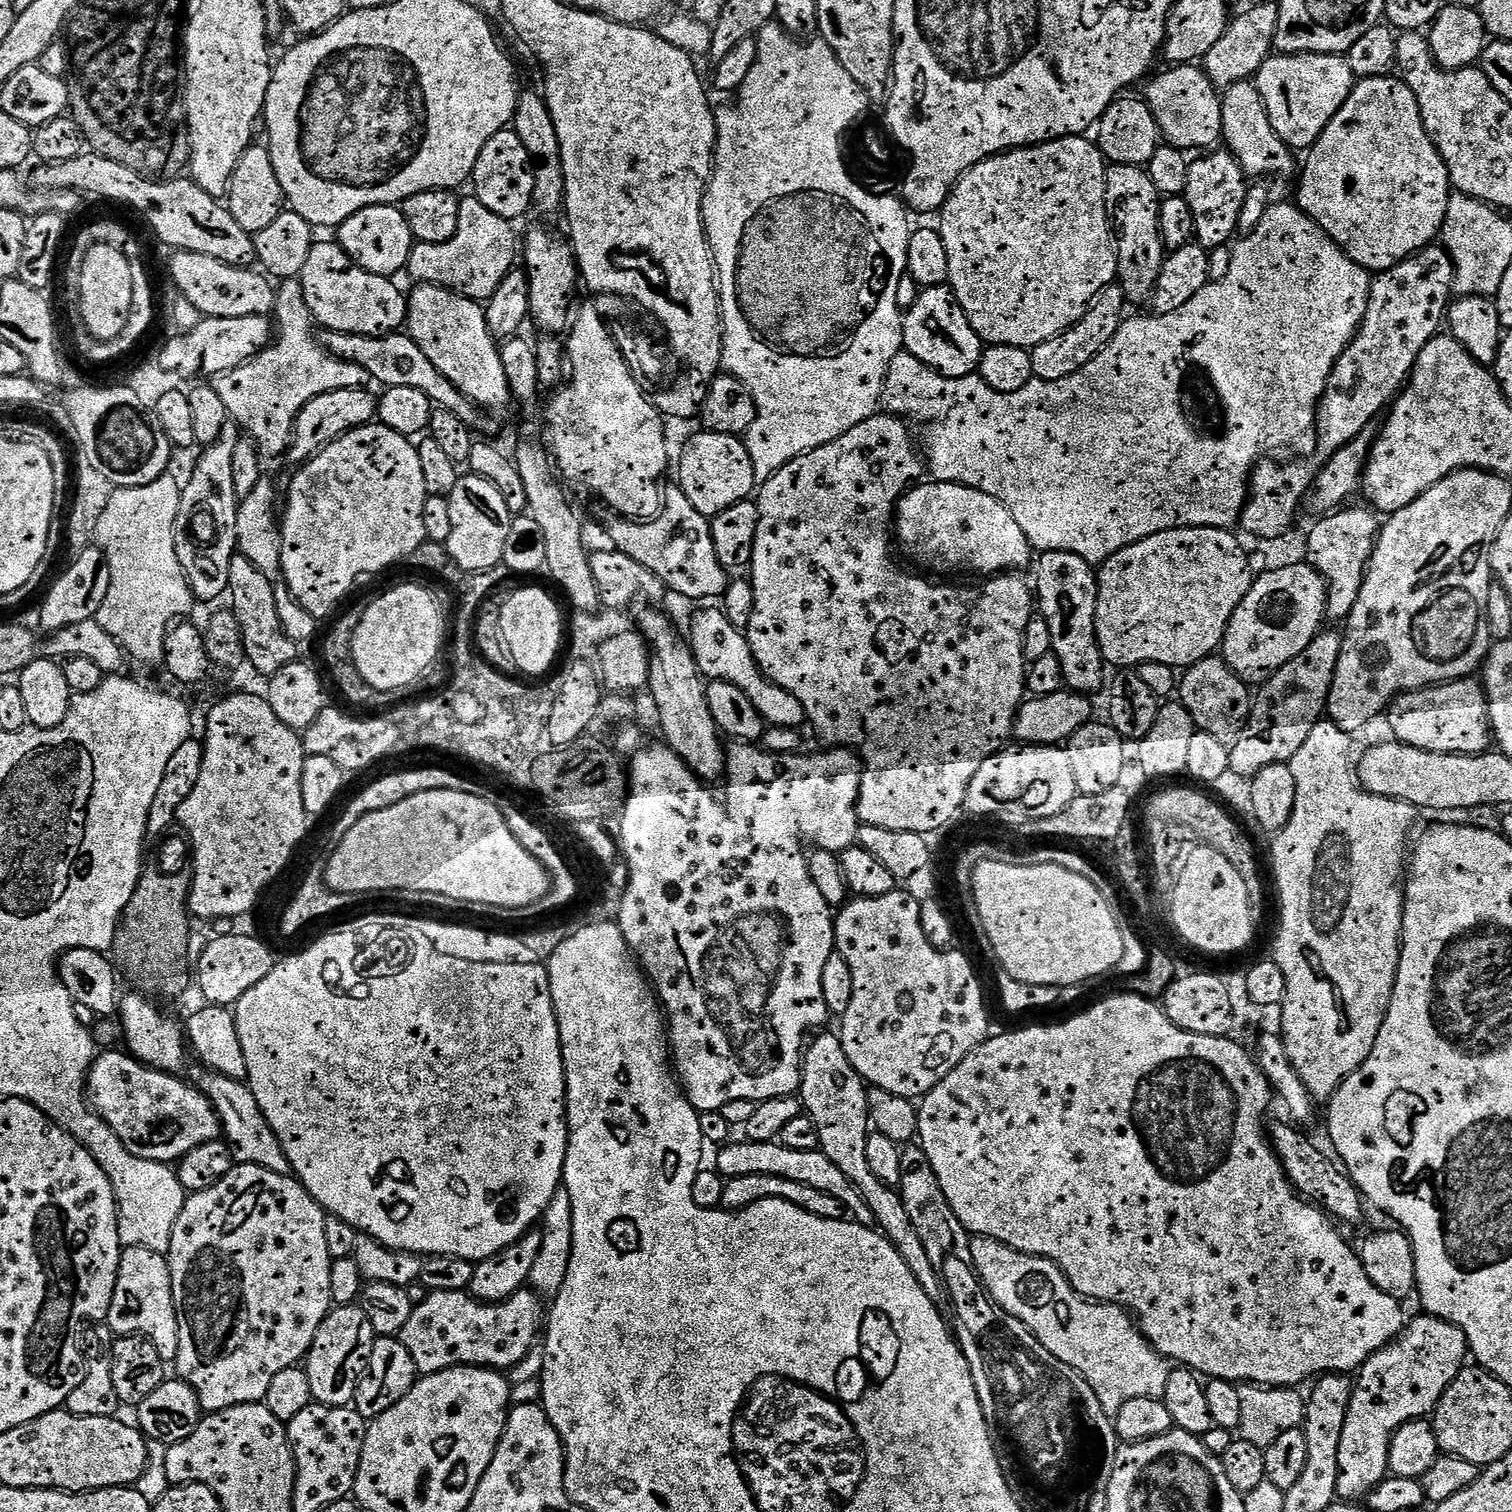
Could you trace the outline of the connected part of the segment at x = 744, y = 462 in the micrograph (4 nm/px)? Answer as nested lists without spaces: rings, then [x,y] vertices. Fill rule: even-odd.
[[[707,430],[695,431],[682,451],[678,473],[680,489],[682,494],[686,494],[686,498],[690,498],[690,506],[694,506],[698,514],[709,518],[749,499],[758,488],[754,462],[750,462],[748,448],[741,437],[730,434],[718,434]]]

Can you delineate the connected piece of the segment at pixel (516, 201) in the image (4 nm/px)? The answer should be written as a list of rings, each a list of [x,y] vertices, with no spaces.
[[[505,130],[494,134],[490,138],[490,142],[486,142],[486,146],[482,146],[482,154],[478,154],[478,162],[474,166],[470,177],[471,191],[478,198],[478,202],[482,202],[482,206],[494,210],[494,214],[498,214],[502,218],[513,222],[519,221],[519,216],[524,216],[533,207],[532,195],[534,194],[534,174],[532,173],[532,163],[530,162],[530,154],[526,154],[526,146],[522,146],[522,138],[518,138],[515,130]]]

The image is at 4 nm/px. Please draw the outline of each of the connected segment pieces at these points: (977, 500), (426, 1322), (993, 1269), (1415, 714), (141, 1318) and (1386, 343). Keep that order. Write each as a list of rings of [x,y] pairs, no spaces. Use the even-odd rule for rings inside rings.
[[[924,483],[909,487],[894,506],[894,536],[896,532],[901,546],[922,567],[936,572],[968,572],[973,568],[984,578],[1029,567],[1034,549],[1006,506],[964,484]]]
[[[531,1290],[515,1292],[497,1304],[484,1304],[467,1291],[429,1291],[426,1302],[413,1307],[410,1322],[402,1326],[398,1339],[410,1350],[420,1376],[447,1368],[511,1370],[537,1347],[545,1316],[541,1297]]]
[[[973,1235],[971,1239],[966,1256],[984,1291],[1015,1323],[1027,1329],[1033,1341],[1057,1365],[1065,1369],[1073,1368],[1088,1383],[1089,1390],[1096,1395],[1096,1400],[1102,1407],[1115,1410],[1130,1398],[1151,1396],[1157,1391],[1158,1381],[1166,1372],[1166,1361],[1140,1335],[1129,1313],[1116,1304],[1102,1304],[1077,1296],[1053,1260],[1047,1260],[1044,1256],[1027,1256],[988,1236]]]
[[[1441,682],[1431,686],[1425,686],[1419,690],[1408,690],[1395,697],[1387,705],[1388,728],[1393,732],[1395,739],[1402,744],[1409,744],[1422,750],[1441,752],[1442,754],[1462,754],[1463,756],[1478,756],[1481,752],[1487,752],[1490,748],[1490,732],[1487,728],[1482,712],[1476,709],[1472,701],[1472,692],[1464,684],[1448,684]]]
[[[142,1246],[121,1251],[114,1298],[110,1302],[106,1324],[116,1331],[117,1337],[145,1336],[154,1342],[165,1362],[175,1361],[178,1354],[178,1318],[174,1310],[170,1266],[165,1253],[146,1250]]]
[[[1407,258],[1388,268],[1384,272],[1375,273],[1371,277],[1372,285],[1368,288],[1368,305],[1364,308],[1364,317],[1359,317],[1358,327],[1348,342],[1348,347],[1340,354],[1338,363],[1332,371],[1327,373],[1326,383],[1323,385],[1314,412],[1316,436],[1320,441],[1316,448],[1321,457],[1333,456],[1335,452],[1357,439],[1356,435],[1372,420],[1372,415],[1379,410],[1384,402],[1384,387],[1392,380],[1396,367],[1404,360],[1408,352],[1408,344],[1416,339],[1419,341],[1425,335],[1424,327],[1432,316],[1432,284],[1428,281],[1428,264],[1420,258]]]

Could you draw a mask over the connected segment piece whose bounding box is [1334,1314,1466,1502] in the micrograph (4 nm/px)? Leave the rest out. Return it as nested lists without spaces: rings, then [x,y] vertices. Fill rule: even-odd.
[[[1419,1315],[1405,1328],[1403,1325],[1398,1338],[1379,1348],[1355,1373],[1334,1440],[1334,1492],[1341,1501],[1362,1496],[1380,1483],[1389,1436],[1406,1422],[1431,1413],[1450,1379],[1452,1360],[1465,1355],[1464,1335],[1452,1324],[1437,1316]]]

